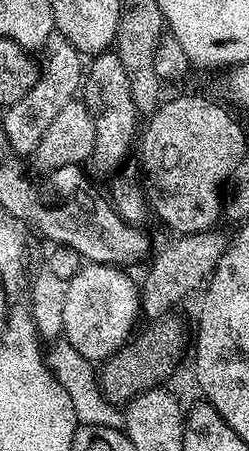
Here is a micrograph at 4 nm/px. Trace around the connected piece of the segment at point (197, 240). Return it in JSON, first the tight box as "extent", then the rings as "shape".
{"extent":[139,233,229,319],"shape":[[[185,233],[173,236],[172,242],[157,255],[151,258],[152,266],[144,277],[144,285],[139,286],[140,311],[145,318],[153,319],[166,316],[173,312],[176,304],[187,293],[192,293],[196,288],[207,282],[212,272],[218,267],[222,255],[228,250],[229,234],[216,233]]]}

